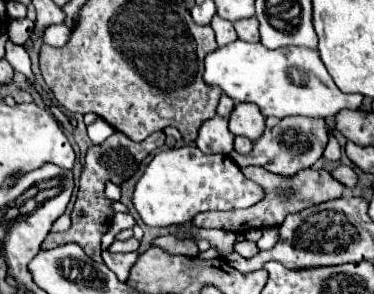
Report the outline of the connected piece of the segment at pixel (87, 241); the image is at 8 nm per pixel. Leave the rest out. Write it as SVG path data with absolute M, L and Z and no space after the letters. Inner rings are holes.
M114 132L108 140L104 140L98 146L92 146L92 150L88 150L86 154L86 164L80 176L80 188L78 188L78 198L74 202L74 210L72 210L72 226L66 232L58 232L58 234L48 234L48 238L42 242L42 250L52 250L54 246L64 246L66 242L78 242L78 246L82 246L82 250L96 262L102 262L100 256L100 240L102 236L108 232L110 220L114 216L112 208L110 208L110 200L106 200L104 196L104 184L106 178L112 180L114 184L124 182L126 178L130 178L138 164L156 148L164 146L164 132L154 132L150 134L146 140L142 142L134 142L130 140L126 134L122 132Z

